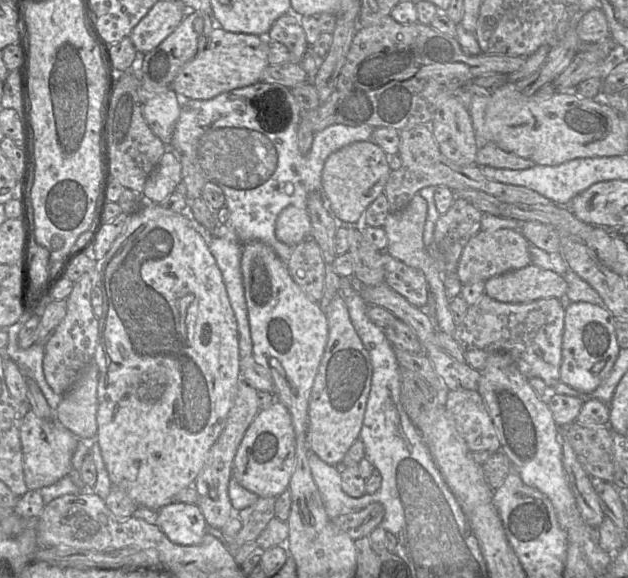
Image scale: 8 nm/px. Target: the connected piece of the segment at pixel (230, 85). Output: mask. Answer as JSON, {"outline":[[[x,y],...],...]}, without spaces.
{"outline":[[[216,27],[210,34],[207,46],[178,73],[172,88],[182,99],[207,100],[255,84],[262,80],[262,74],[269,65],[267,41],[270,40],[265,37]]]}

